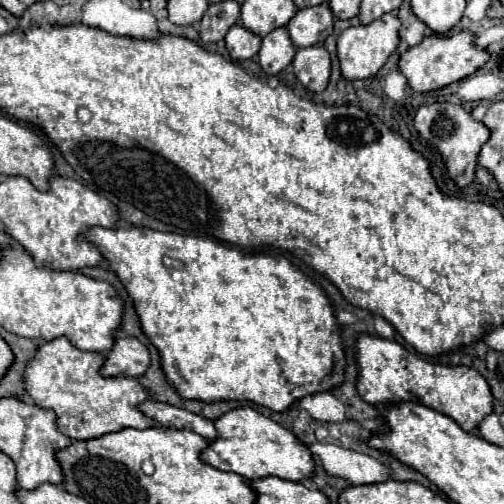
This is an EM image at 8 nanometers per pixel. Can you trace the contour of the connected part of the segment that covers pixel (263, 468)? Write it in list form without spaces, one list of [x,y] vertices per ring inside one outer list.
[[[240,407],[234,409],[220,419],[214,421],[220,437],[208,445],[206,451],[202,451],[202,461],[208,465],[226,471],[242,475],[248,481],[264,479],[264,477],[280,477],[284,481],[292,483],[304,483],[314,477],[316,465],[314,455],[308,445],[304,445],[290,429],[278,425],[276,421],[264,417],[262,413]]]

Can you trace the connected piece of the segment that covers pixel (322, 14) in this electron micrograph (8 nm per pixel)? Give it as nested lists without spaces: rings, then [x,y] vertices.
[[[328,5],[298,9],[298,13],[286,25],[290,39],[296,47],[312,47],[322,45],[326,37],[332,33],[334,13]]]

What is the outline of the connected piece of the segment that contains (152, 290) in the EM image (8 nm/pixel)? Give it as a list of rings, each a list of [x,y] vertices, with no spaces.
[[[92,227],[82,235],[110,261],[136,305],[142,331],[160,351],[168,381],[184,399],[252,401],[276,413],[302,397],[332,391],[344,383],[346,355],[338,319],[326,291],[286,257],[246,255],[238,247],[212,239],[152,229]]]

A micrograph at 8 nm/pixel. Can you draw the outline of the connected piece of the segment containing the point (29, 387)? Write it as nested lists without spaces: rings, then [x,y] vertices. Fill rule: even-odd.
[[[58,337],[54,341],[42,343],[42,347],[36,351],[34,359],[26,367],[26,391],[34,399],[34,403],[42,409],[52,409],[56,413],[56,423],[58,429],[68,435],[70,439],[76,441],[88,441],[88,439],[98,439],[108,433],[118,433],[126,427],[134,429],[150,429],[156,427],[156,421],[150,419],[140,411],[140,405],[150,399],[148,389],[132,377],[104,377],[100,375],[100,369],[104,365],[104,355],[102,353],[90,353],[90,351],[80,351],[66,337]]]

